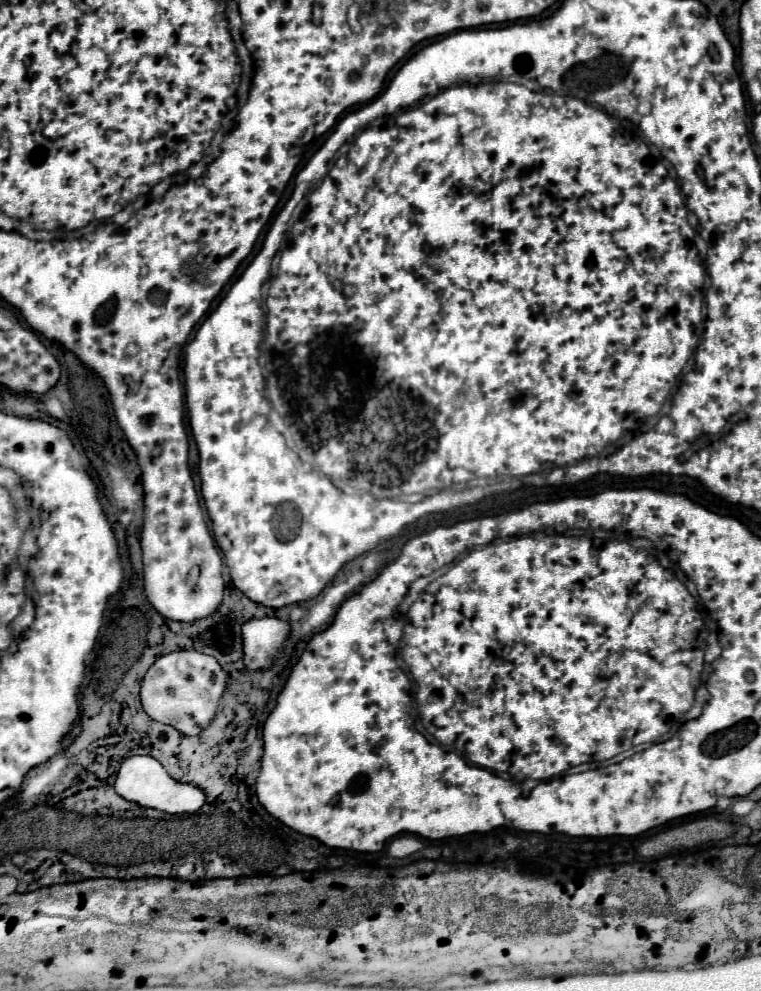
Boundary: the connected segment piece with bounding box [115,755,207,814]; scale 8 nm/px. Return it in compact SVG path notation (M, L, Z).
M147 755L128 757L121 764L121 768L117 772L117 780L115 780L115 792L121 798L135 802L143 808L155 808L155 810L161 810L167 814L193 814L207 800L205 792L195 784L183 784L183 788L169 788L169 774L163 772L163 768L157 760L153 760L151 756Z

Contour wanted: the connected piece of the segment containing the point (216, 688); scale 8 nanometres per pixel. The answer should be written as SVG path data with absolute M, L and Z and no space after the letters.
M181 650L171 652L151 666L151 674L147 680L141 682L141 704L143 710L157 722L171 724L187 736L199 734L215 716L217 702L225 690L225 672L217 664L213 656L195 652L195 650Z

